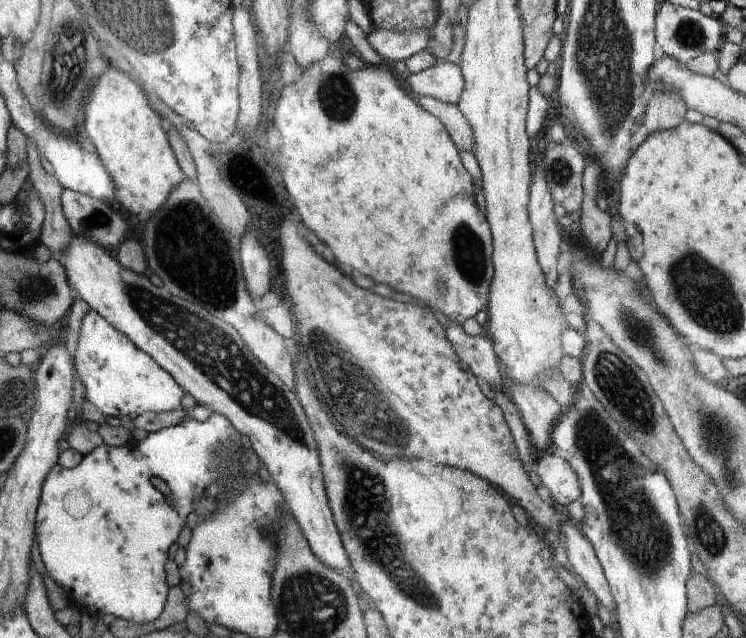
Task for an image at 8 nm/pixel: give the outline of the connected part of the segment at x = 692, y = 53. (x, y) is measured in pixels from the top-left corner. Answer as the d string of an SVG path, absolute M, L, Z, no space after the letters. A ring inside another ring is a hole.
M666 2L656 13L654 34L658 44L670 58L688 64L690 60L703 54L718 55L725 41L726 29L725 24L715 15L707 16L701 11Z

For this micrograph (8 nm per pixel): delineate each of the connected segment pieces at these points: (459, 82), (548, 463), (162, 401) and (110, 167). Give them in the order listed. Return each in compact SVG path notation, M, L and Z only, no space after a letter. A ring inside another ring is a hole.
M439 62L419 73L412 73L406 78L410 98L432 97L442 102L457 105L464 90L464 77L459 65Z
M554 452L541 453L535 462L533 477L542 482L551 496L564 506L580 500L581 488L576 472L561 455Z
M94 309L82 320L74 362L76 376L84 386L84 397L103 416L140 416L144 412L172 412L182 408L185 392L174 382L174 378L162 370L146 352L134 346L126 334L110 326Z
M110 66L110 70L107 68L106 74L90 88L90 92L87 92L83 110L85 123L82 128L94 144L100 162L112 176L119 206L124 206L126 210L136 214L139 220L148 220L152 214L156 215L168 200L170 192L184 180L185 174L178 164L177 154L171 149L166 133L167 123L158 111L150 107L142 87L136 84L127 72Z

